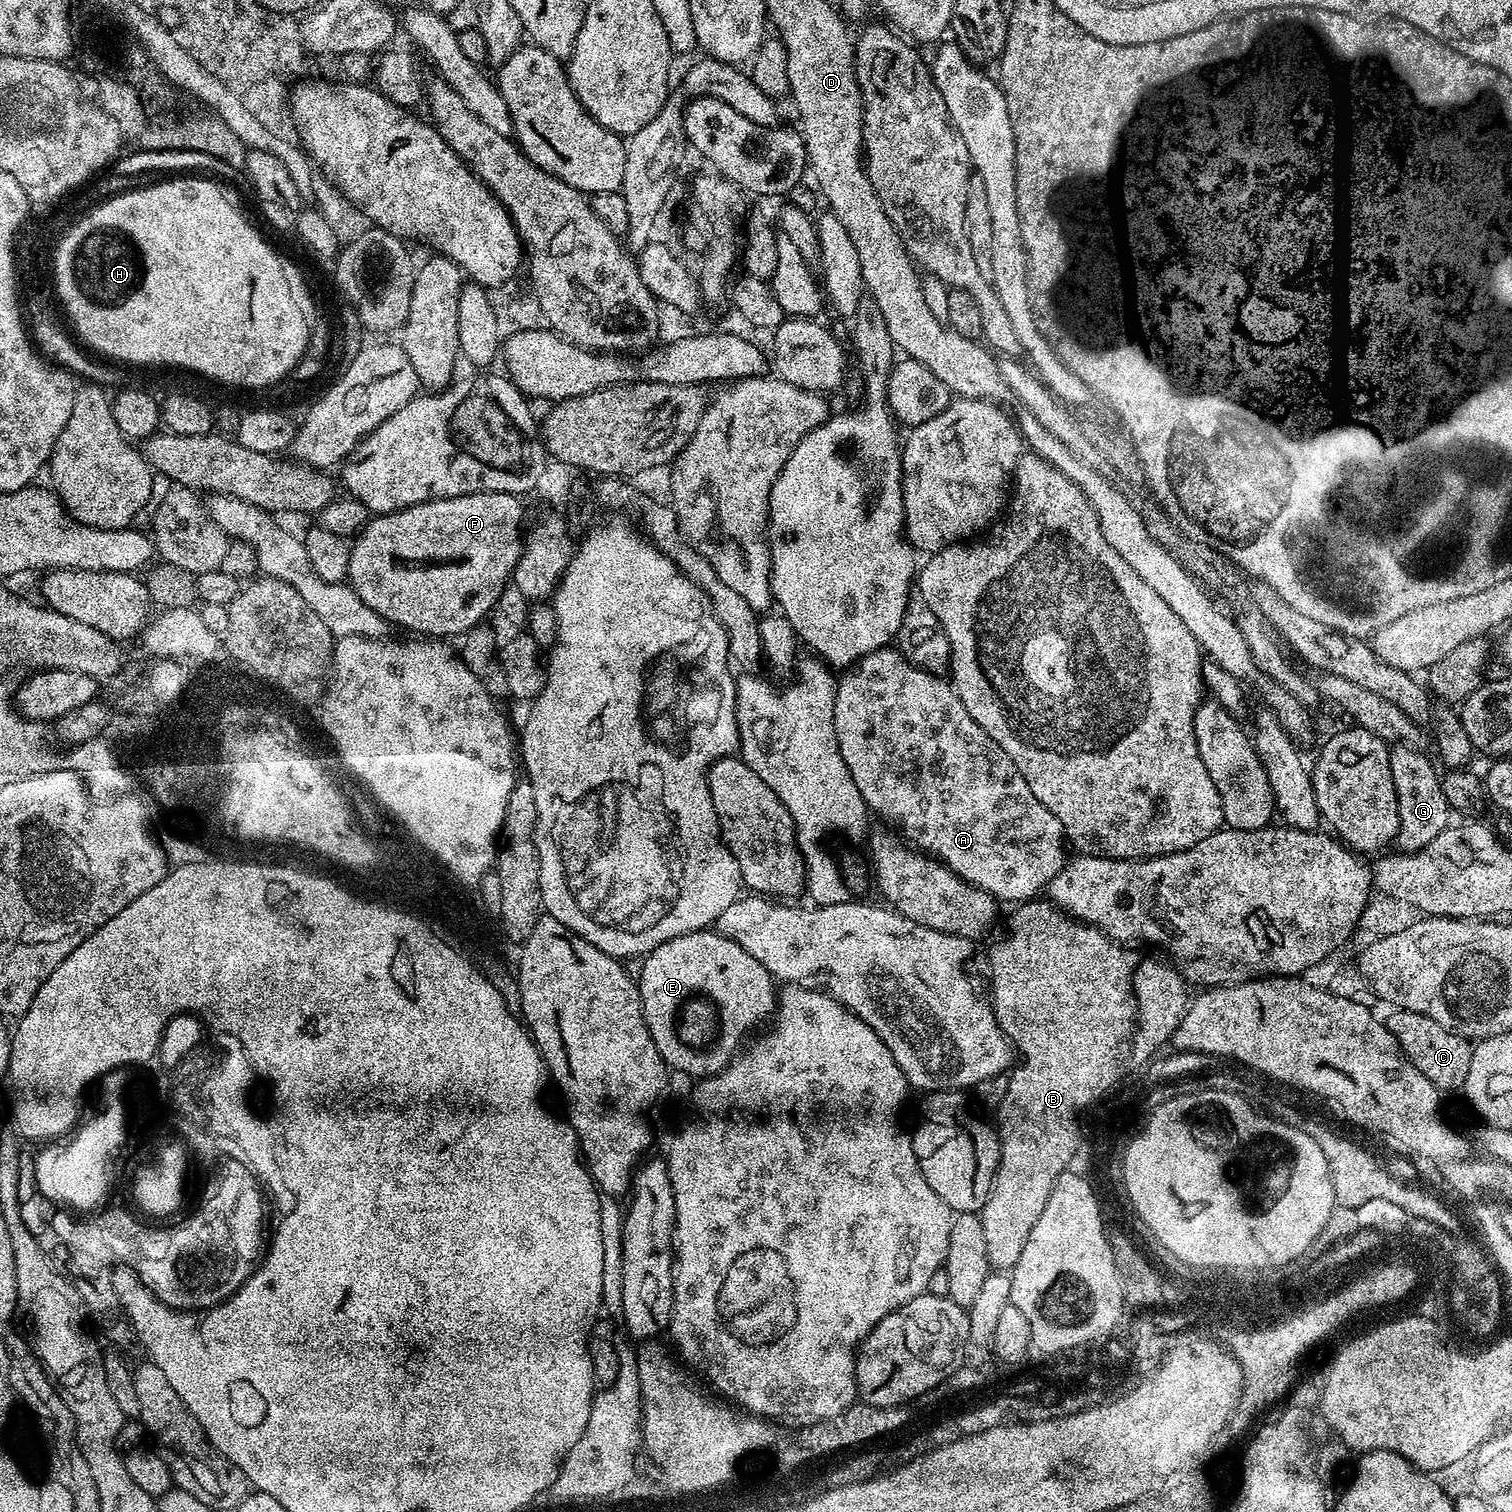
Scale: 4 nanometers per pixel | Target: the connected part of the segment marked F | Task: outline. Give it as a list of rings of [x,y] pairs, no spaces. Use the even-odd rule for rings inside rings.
[[[475,492],[445,500],[427,500],[421,504],[404,508],[400,512],[373,515],[362,531],[351,541],[347,583],[358,594],[358,598],[362,598],[362,602],[366,602],[366,606],[370,606],[370,610],[374,610],[374,614],[378,614],[382,619],[388,621],[389,625],[396,627],[397,624],[400,628],[409,628],[412,631],[409,633],[419,634],[424,638],[463,637],[466,632],[481,623],[491,613],[503,588],[510,584],[512,571],[520,557],[522,533],[526,528],[524,504],[520,500],[523,499],[515,492]]]

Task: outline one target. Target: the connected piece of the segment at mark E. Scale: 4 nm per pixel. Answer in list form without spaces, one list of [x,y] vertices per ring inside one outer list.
[[[715,930],[687,932],[659,944],[654,951],[644,956],[638,987],[640,989],[640,1005],[644,1011],[644,1021],[654,1038],[654,1046],[658,1046],[658,1054],[664,1059],[664,1063],[668,1065],[669,1069],[676,1071],[677,1068],[678,1071],[685,1072],[688,1076],[696,1076],[695,1078],[713,1076],[716,1072],[721,1072],[732,1061],[733,1056],[737,1055],[741,1045],[745,1043],[744,1035],[755,1024],[762,1023],[761,1025],[763,1025],[775,1013],[778,995],[777,981],[768,973],[766,966],[762,966],[762,962],[758,962],[758,958],[754,958],[754,954],[746,954],[746,950],[742,950],[742,946],[738,946],[736,940],[726,938],[721,932]]]

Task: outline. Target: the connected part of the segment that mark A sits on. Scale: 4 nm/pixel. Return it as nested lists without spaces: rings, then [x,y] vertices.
[[[895,647],[879,648],[870,654],[866,654],[860,659],[860,663],[847,669],[836,681],[836,697],[834,698],[834,730],[838,738],[838,750],[842,754],[842,762],[850,770],[854,778],[854,786],[862,794],[862,798],[867,802],[869,809],[880,816],[889,816],[895,827],[902,833],[903,839],[909,845],[915,846],[919,851],[929,855],[934,860],[939,860],[945,864],[952,872],[957,872],[968,884],[973,884],[975,888],[986,890],[997,901],[1016,900],[1012,902],[1023,902],[1039,897],[1045,891],[1048,883],[1063,870],[1066,863],[1064,848],[1066,849],[1066,837],[1062,822],[1030,794],[1030,786],[1026,786],[1026,778],[1014,766],[1010,754],[970,718],[966,706],[962,706],[962,698],[958,698],[956,689],[943,675],[927,672],[925,668],[914,666]]]

